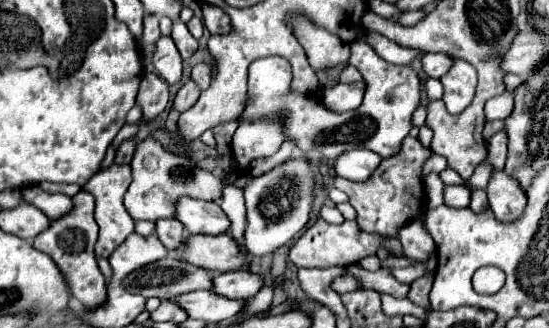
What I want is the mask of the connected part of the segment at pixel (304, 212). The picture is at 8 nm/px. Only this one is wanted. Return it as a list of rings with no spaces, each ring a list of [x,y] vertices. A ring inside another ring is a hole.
[[[305,156],[291,158],[283,166],[255,178],[245,186],[245,204],[247,204],[247,230],[245,246],[249,256],[271,254],[279,246],[285,246],[309,220],[313,200],[313,170]]]

